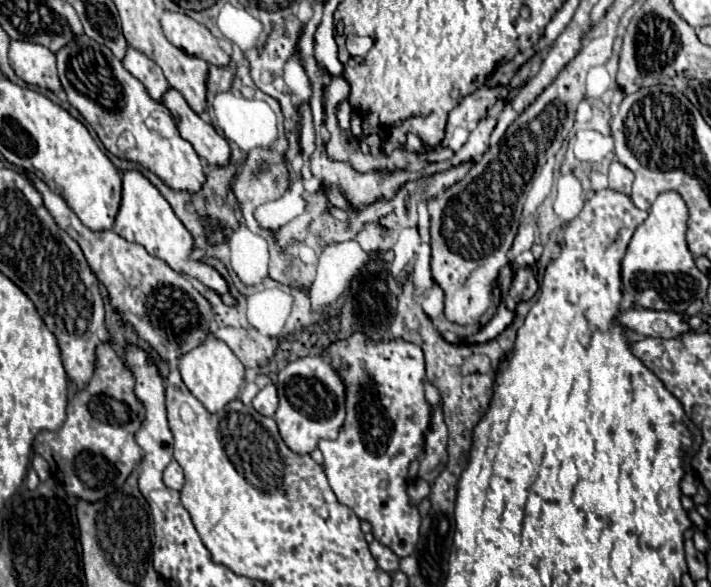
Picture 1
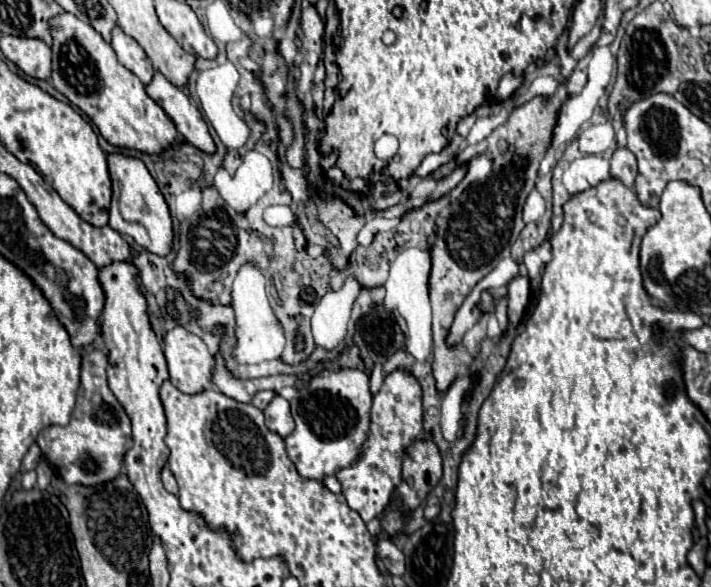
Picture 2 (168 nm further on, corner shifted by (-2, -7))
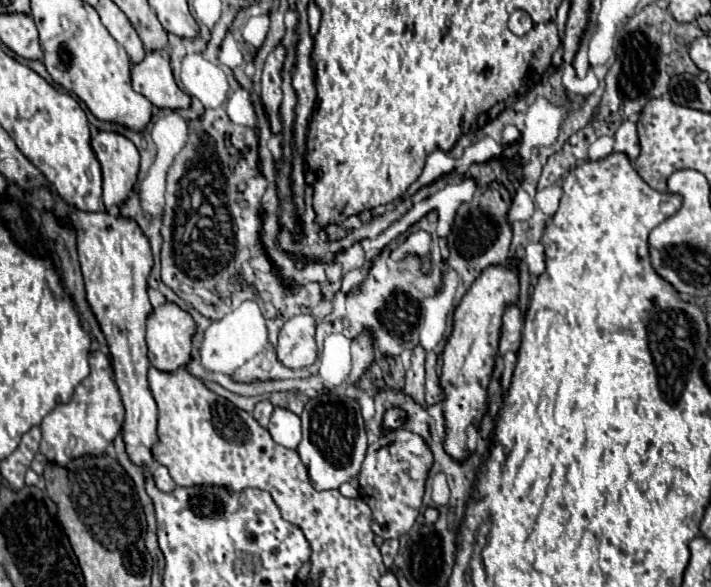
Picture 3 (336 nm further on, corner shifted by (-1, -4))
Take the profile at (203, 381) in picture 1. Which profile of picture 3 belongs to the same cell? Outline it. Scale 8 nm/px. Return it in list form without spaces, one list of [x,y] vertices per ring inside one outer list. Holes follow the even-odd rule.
[[[162,304],[158,308],[154,308],[152,316],[148,318],[146,324],[146,344],[148,344],[148,358],[150,364],[162,372],[176,372],[180,368],[186,368],[192,362],[192,338],[196,334],[196,322],[192,320],[192,316],[184,310],[180,310],[176,304]]]

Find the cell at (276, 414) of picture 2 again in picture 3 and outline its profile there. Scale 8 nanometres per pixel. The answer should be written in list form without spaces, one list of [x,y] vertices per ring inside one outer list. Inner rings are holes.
[[[276,406],[272,416],[270,416],[270,424],[268,424],[268,430],[272,434],[272,438],[286,446],[286,448],[296,448],[298,446],[298,440],[302,436],[300,432],[300,418],[290,412],[288,408],[280,408]]]

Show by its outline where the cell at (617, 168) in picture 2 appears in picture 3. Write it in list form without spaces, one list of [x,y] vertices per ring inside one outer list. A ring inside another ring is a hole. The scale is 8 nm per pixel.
[[[624,122],[616,136],[614,136],[614,152],[626,154],[630,162],[636,162],[638,154],[640,154],[640,146],[638,146],[638,136],[636,136],[636,124],[634,122]]]

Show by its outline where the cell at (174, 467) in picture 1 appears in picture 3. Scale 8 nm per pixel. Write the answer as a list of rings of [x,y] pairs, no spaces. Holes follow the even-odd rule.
[[[156,464],[156,466],[154,466],[154,480],[156,480],[156,486],[158,486],[162,492],[172,492],[172,490],[176,488],[176,484],[174,484],[168,468],[162,466],[162,464]]]

